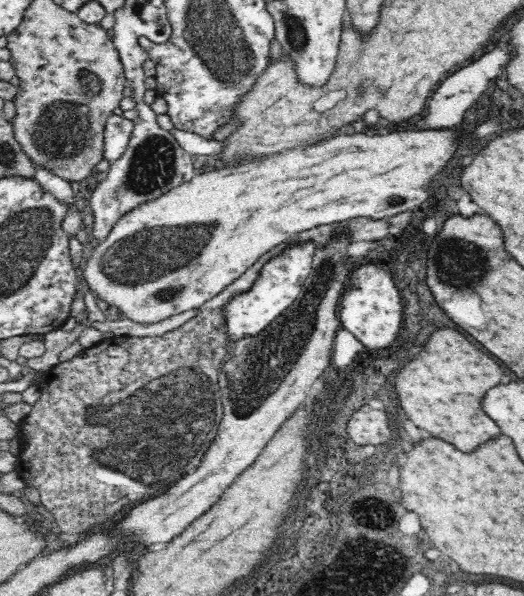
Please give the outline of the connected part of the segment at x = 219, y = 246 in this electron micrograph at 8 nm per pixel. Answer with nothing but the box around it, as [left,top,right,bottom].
[82,131,460,324]

